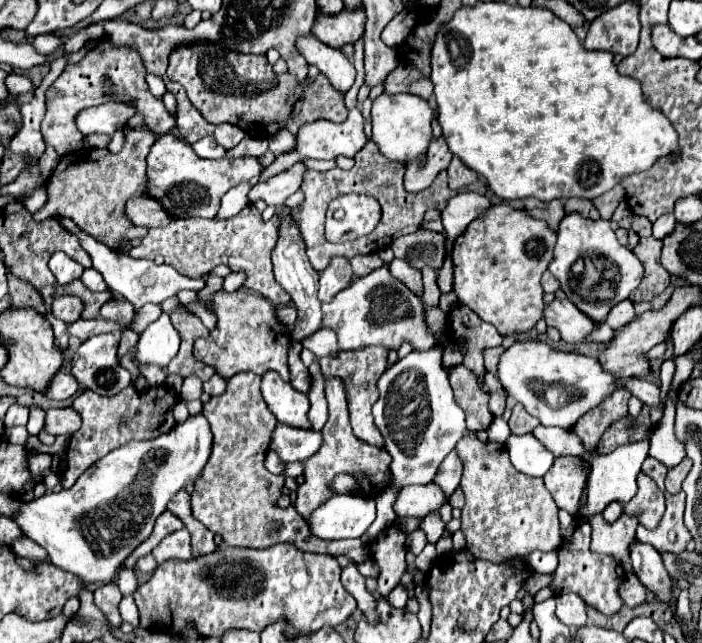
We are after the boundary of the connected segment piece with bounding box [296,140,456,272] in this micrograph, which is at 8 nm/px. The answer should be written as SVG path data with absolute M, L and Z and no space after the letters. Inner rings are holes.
M368 140L366 146L354 156L354 166L350 170L340 170L340 168L332 168L328 172L314 172L308 170L304 176L304 184L302 184L302 192L304 192L304 202L296 208L296 222L302 230L304 242L306 242L306 254L312 262L312 266L320 272L328 266L328 260L332 260L332 256L344 256L344 258L352 258L358 254L368 254L368 252L378 252L386 246L390 246L398 236L416 232L424 220L424 214L428 210L442 210L446 208L448 200L456 194L448 188L446 182L446 172L442 170L436 180L432 182L430 188L426 188L423 192L408 192L402 186L402 176L404 176L404 166L402 164L394 164L388 158L384 158L378 150L378 146ZM340 194L368 194L372 198L376 198L382 206L382 218L380 224L374 228L372 234L356 238L352 242L346 244L332 244L328 242L326 246L326 238L324 238L324 214L328 204L340 196Z

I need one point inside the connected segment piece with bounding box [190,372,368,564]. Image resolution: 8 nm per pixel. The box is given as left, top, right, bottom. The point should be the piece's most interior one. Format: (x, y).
(235, 496)

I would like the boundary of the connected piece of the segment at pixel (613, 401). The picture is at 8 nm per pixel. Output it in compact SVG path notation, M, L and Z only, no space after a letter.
M616 388L602 404L586 412L576 426L572 426L572 432L582 440L584 450L588 454L596 454L598 442L602 438L602 432L606 432L614 422L628 416L628 400L630 392L626 388Z

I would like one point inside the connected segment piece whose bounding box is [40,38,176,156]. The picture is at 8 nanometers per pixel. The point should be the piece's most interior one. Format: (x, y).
(108, 74)

